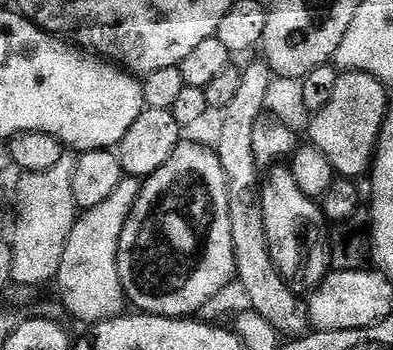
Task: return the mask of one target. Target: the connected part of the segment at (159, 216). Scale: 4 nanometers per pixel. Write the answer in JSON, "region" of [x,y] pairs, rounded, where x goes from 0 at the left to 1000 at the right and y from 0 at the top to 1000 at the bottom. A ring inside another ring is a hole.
{"region":[[[466,403],[445,423],[427,457],[420,457],[407,483],[374,506],[359,523],[351,569],[333,597],[333,611],[313,646],[313,669],[303,674],[300,720],[303,789],[313,811],[313,834],[321,837],[321,860],[344,889],[364,897],[389,897],[407,909],[481,911],[501,886],[514,886],[575,814],[601,794],[603,720],[595,714],[590,629],[583,623],[583,526],[575,511],[570,480],[555,454],[552,437],[524,417],[501,417],[494,406]]]}

